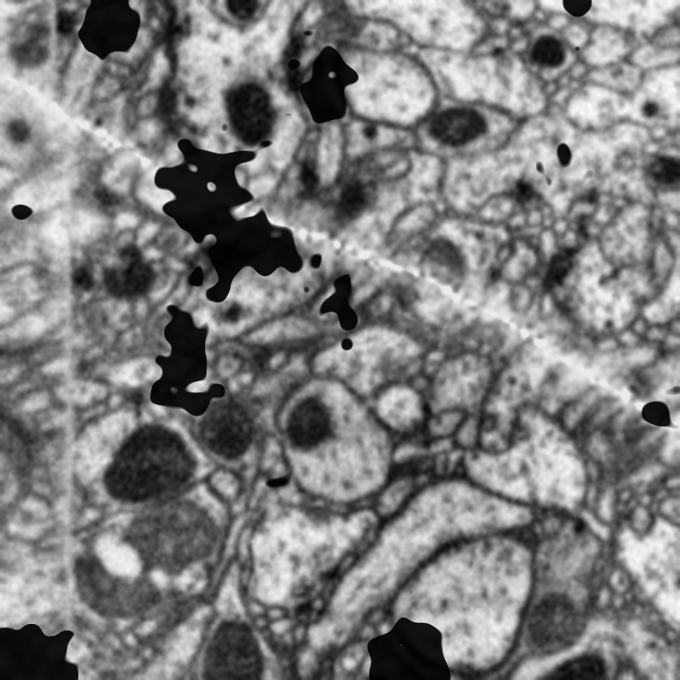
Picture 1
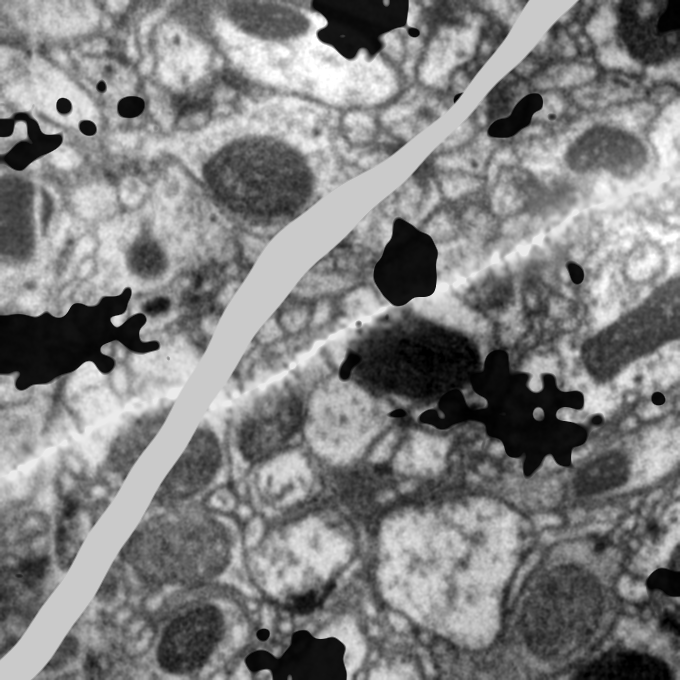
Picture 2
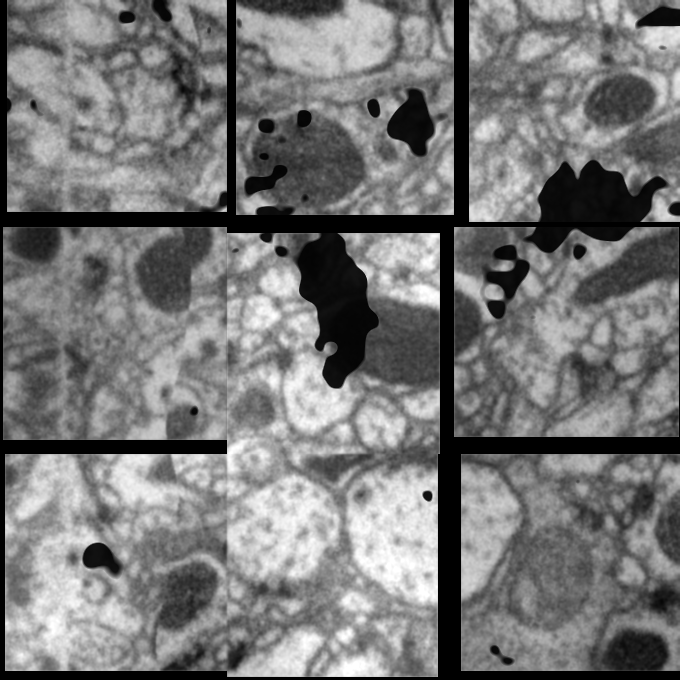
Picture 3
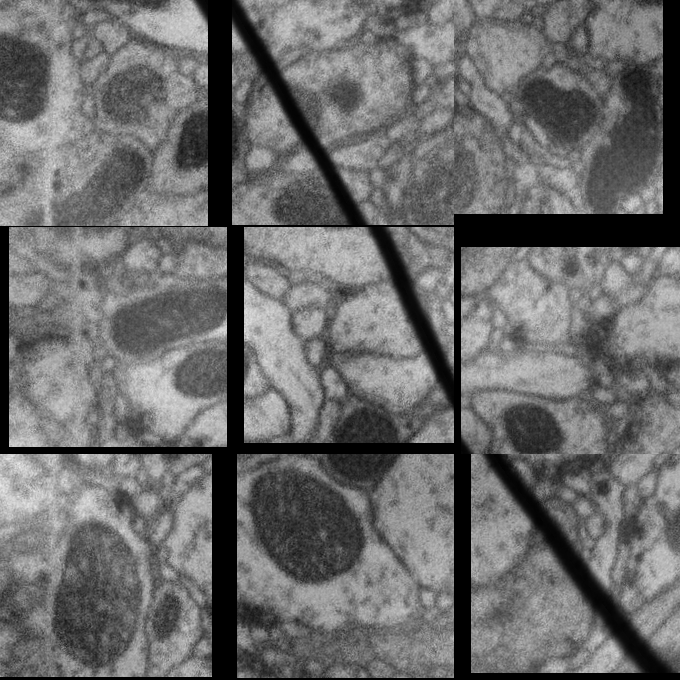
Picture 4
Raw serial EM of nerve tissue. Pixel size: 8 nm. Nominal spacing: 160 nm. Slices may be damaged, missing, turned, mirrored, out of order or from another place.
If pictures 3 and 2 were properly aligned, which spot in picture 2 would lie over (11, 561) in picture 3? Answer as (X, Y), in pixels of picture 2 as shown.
(0, 538)

